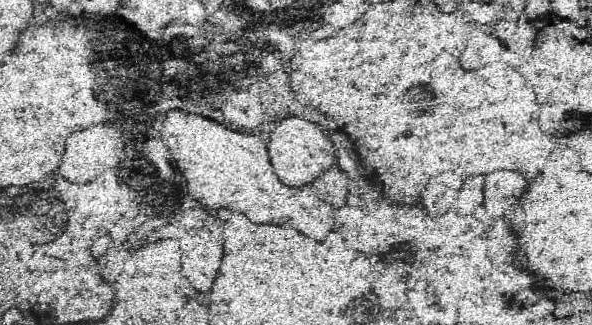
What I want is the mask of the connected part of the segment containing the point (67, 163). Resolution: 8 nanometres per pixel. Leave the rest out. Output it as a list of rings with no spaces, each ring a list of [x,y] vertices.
[[[110,123],[92,125],[88,129],[76,131],[74,135],[68,137],[66,149],[64,149],[64,155],[62,155],[62,161],[60,161],[58,171],[60,171],[60,175],[64,179],[68,179],[72,183],[88,183],[88,181],[94,181],[104,169],[116,165],[122,149],[124,149],[122,135]]]

